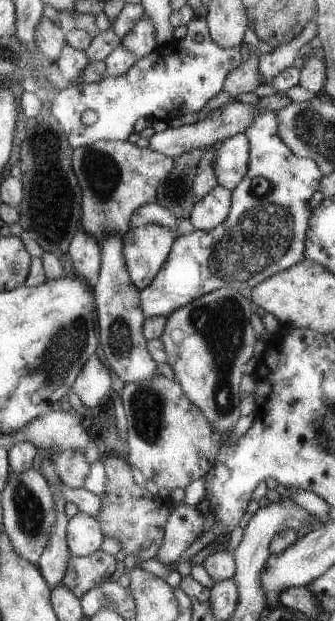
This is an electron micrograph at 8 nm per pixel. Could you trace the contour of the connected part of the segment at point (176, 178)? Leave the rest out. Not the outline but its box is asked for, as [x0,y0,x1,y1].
[156,146,213,219]

